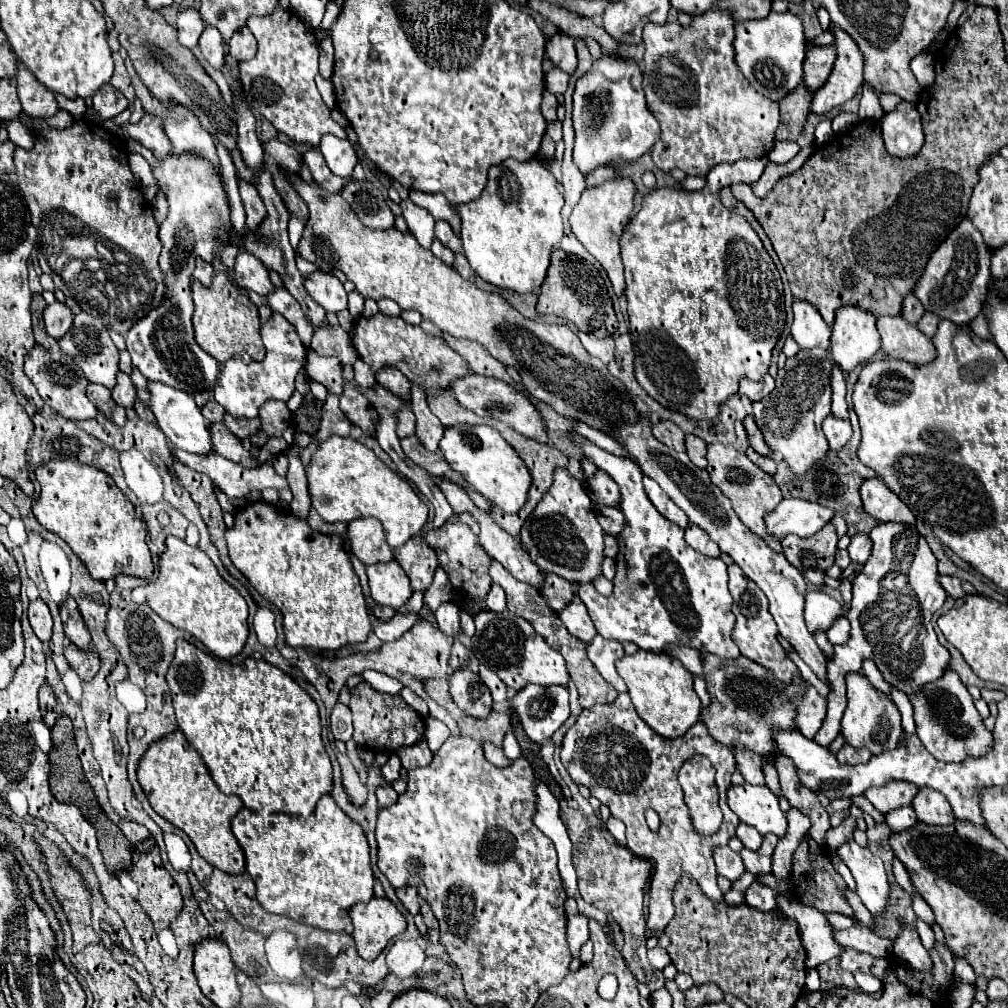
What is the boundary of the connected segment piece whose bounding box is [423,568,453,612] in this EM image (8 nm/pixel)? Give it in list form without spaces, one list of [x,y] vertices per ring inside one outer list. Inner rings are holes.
[[[437,568],[437,570],[435,570],[435,578],[433,578],[433,584],[429,586],[429,590],[427,590],[425,596],[423,596],[423,604],[425,604],[431,612],[435,612],[443,602],[451,600],[451,596],[453,596],[453,588],[449,586],[447,574],[445,574],[445,570]]]

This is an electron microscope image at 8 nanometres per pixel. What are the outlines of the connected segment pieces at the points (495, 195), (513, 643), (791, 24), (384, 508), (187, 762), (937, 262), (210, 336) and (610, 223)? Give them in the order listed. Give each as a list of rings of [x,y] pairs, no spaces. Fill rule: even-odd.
[[[509,158],[497,166],[491,166],[483,194],[473,202],[455,204],[453,208],[461,218],[461,242],[465,256],[471,268],[485,282],[501,288],[511,288],[515,292],[535,292],[543,284],[545,272],[549,268],[551,250],[557,248],[565,232],[561,220],[563,190],[555,176],[537,158],[531,158],[527,162],[517,162]]]
[[[483,610],[475,614],[475,626],[477,632],[471,638],[471,650],[475,658],[497,672],[497,676],[511,688],[521,690],[525,684],[533,682],[539,686],[567,686],[569,674],[565,668],[565,660],[559,652],[551,650],[547,642],[533,630],[529,622],[523,618],[517,618],[515,614],[505,612],[491,612]]]
[[[771,12],[767,18],[761,20],[737,22],[733,48],[737,68],[759,94],[771,100],[783,98],[803,80],[803,58],[807,50],[807,38],[803,34],[801,20],[791,12]]]
[[[331,436],[319,446],[307,466],[307,480],[313,508],[325,522],[351,522],[355,518],[373,516],[383,524],[391,548],[403,546],[409,538],[419,534],[427,522],[427,506],[413,488],[367,446],[349,436]]]
[[[175,730],[161,740],[149,744],[145,756],[139,760],[137,766],[137,780],[151,802],[151,808],[173,826],[183,830],[191,842],[195,844],[197,852],[215,868],[229,872],[229,874],[243,874],[245,872],[245,856],[239,848],[233,832],[231,832],[231,818],[243,806],[237,796],[223,794],[213,782],[211,776],[199,758],[199,754],[191,748],[187,738],[181,730]]]
[[[965,218],[961,224],[947,236],[947,240],[933,252],[927,262],[925,274],[915,286],[917,298],[923,302],[925,310],[935,312],[939,318],[953,320],[955,324],[969,324],[975,320],[987,302],[991,272],[989,272],[989,248],[975,224]]]
[[[215,274],[211,286],[203,286],[201,282],[193,282],[193,302],[195,302],[195,314],[193,314],[193,326],[195,326],[195,340],[197,344],[211,354],[219,364],[225,364],[235,354],[249,354],[253,360],[261,362],[265,358],[265,346],[259,336],[259,314],[257,306],[253,310],[253,304],[249,298],[235,288],[227,276]]]
[[[619,176],[615,180],[609,180],[601,186],[597,186],[597,188],[587,188],[581,194],[579,204],[575,206],[575,210],[569,216],[571,232],[587,248],[587,252],[605,268],[617,296],[625,294],[623,262],[619,258],[619,236],[631,218],[633,196],[635,196],[635,184],[629,178]]]

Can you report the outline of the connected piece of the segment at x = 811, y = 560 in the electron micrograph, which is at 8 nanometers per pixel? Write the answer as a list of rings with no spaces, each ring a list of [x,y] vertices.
[[[827,524],[823,530],[809,538],[797,538],[793,534],[781,540],[785,558],[801,572],[805,570],[829,570],[833,566],[835,550],[837,550],[837,534],[835,526]]]

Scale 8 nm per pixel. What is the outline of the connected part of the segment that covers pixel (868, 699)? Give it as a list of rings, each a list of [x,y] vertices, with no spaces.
[[[849,672],[845,676],[845,682],[847,682],[847,710],[841,720],[841,734],[845,734],[847,744],[855,748],[867,748],[871,754],[881,754],[897,746],[903,734],[901,712],[897,704],[887,694],[873,688],[863,672]]]

